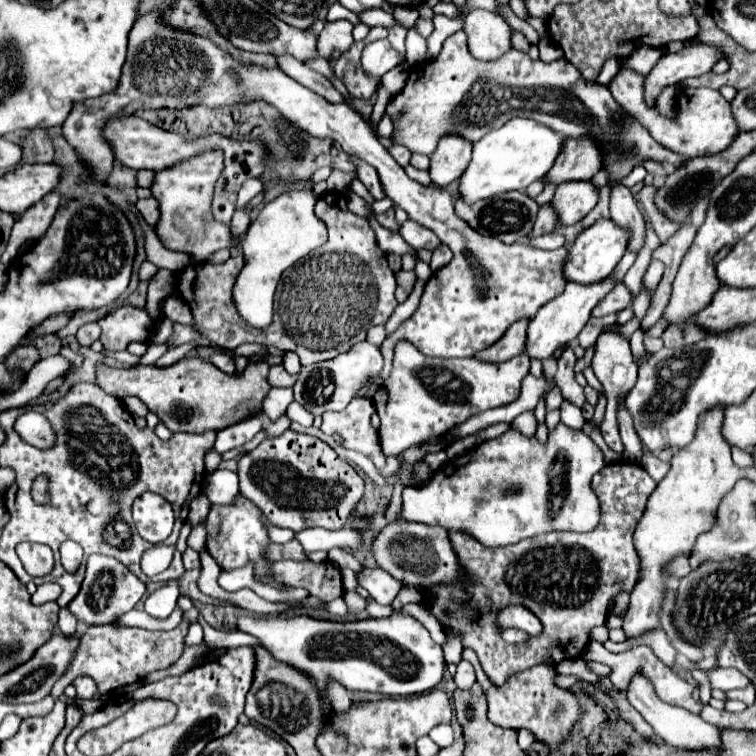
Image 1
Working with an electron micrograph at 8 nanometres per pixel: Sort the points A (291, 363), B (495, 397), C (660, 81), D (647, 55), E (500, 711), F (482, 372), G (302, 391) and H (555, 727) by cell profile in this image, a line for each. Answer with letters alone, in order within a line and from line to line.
A
B F
C
D
E H
G

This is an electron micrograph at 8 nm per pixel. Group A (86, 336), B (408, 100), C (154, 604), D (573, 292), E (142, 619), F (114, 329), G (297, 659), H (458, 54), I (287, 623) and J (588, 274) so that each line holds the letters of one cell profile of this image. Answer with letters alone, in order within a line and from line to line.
A
B H
C
D
E
F
G I
J

